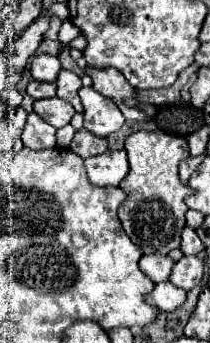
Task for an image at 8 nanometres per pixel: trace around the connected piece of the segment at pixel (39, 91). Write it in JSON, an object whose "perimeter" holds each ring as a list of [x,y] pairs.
{"perimeter":[[[29,81],[27,93],[33,99],[45,99],[45,97],[55,97],[55,83],[43,83],[43,81]]]}

